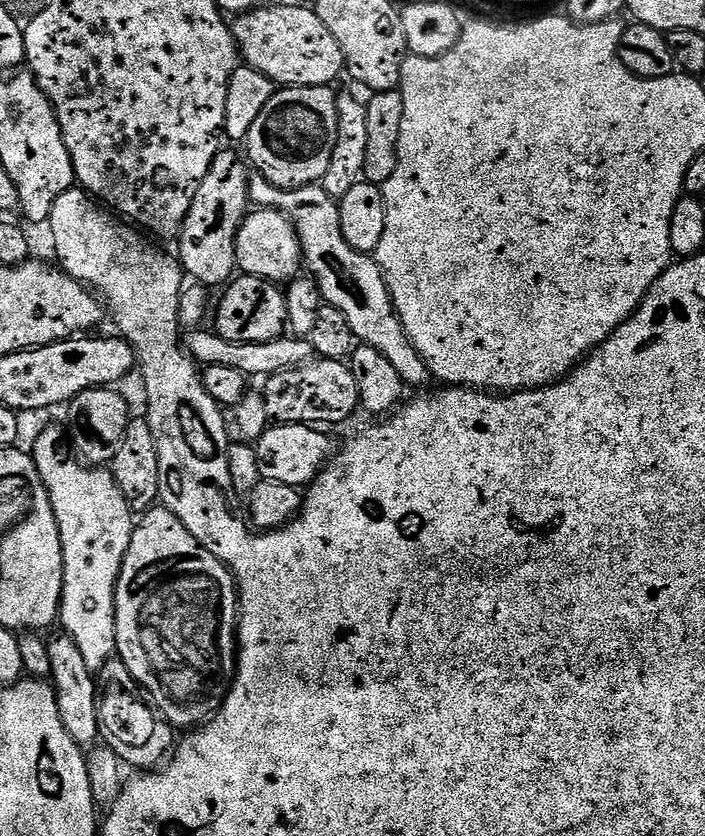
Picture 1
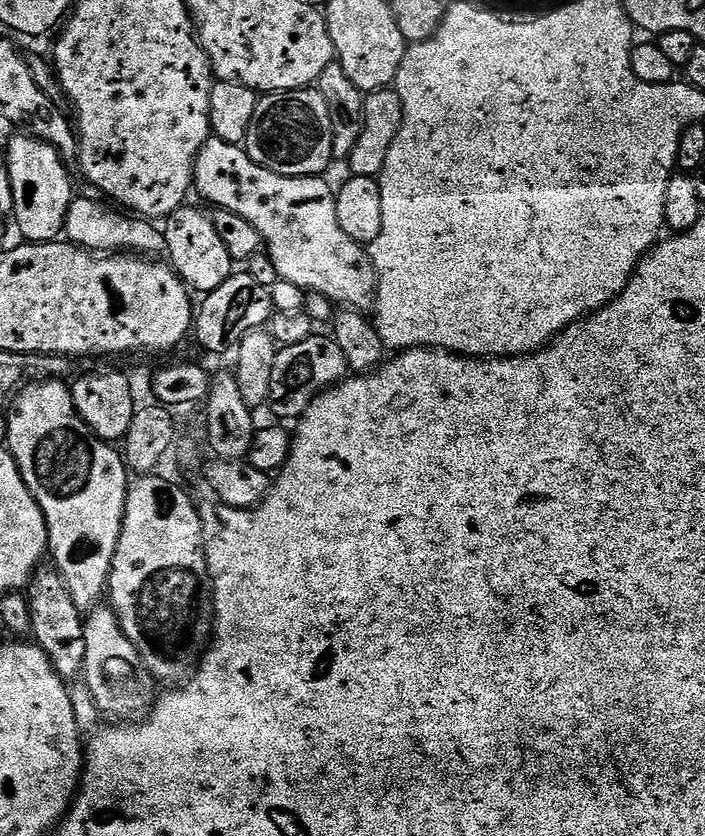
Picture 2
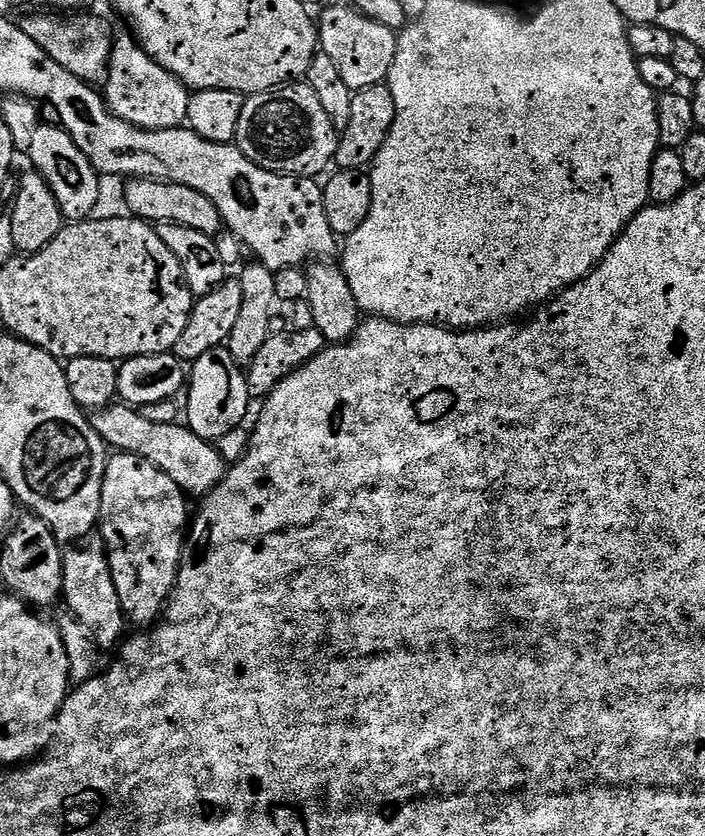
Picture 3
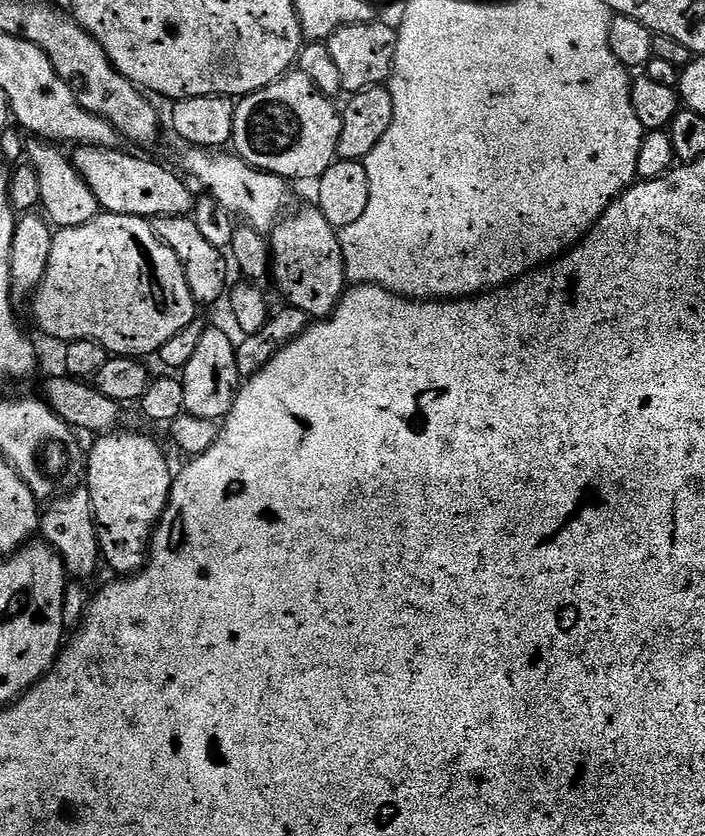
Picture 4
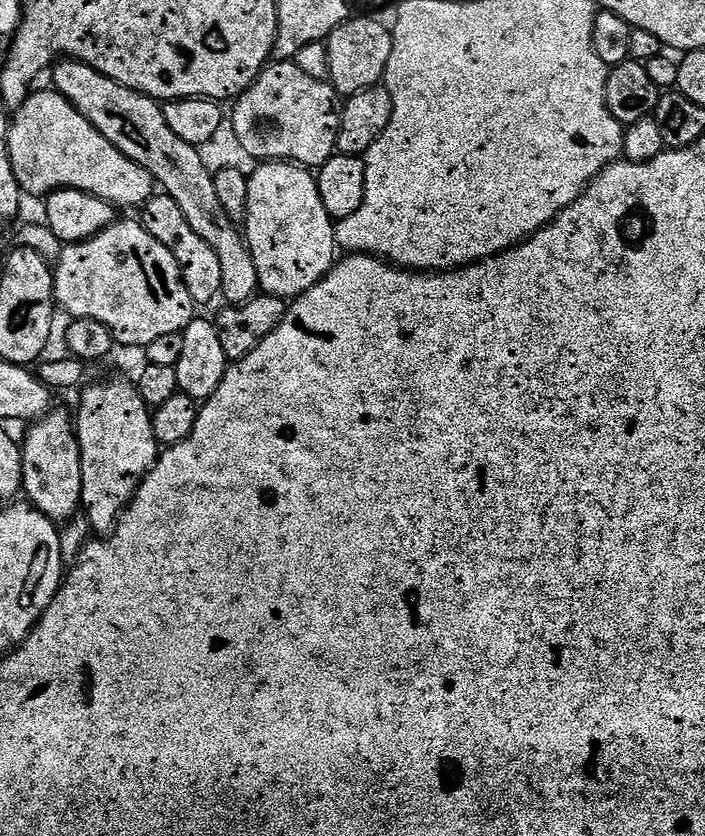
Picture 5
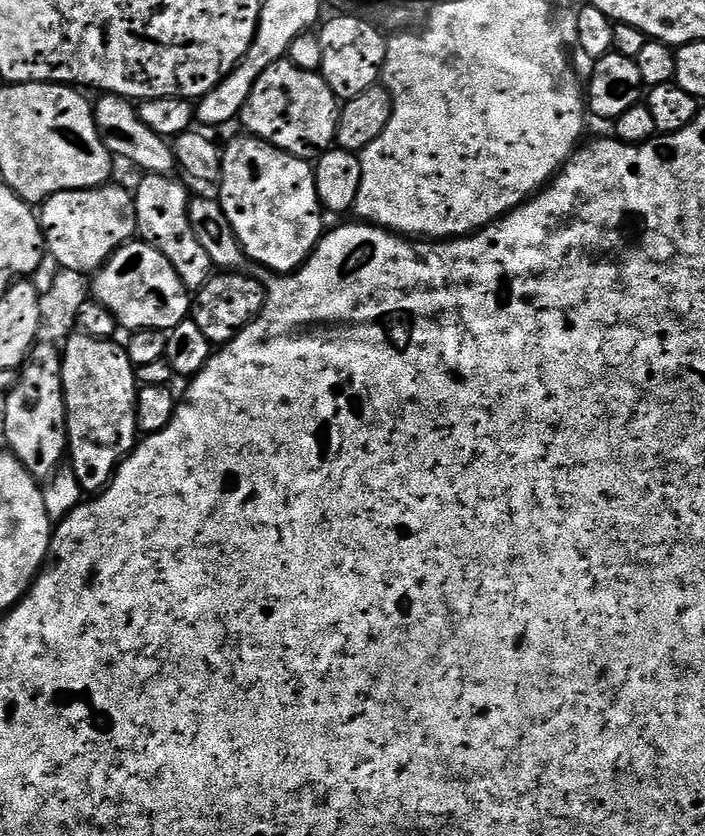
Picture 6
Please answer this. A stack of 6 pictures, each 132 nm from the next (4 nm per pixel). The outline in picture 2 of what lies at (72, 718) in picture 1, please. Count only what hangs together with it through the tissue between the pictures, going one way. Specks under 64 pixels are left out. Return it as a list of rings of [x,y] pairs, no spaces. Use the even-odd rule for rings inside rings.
[[[44,566],[37,571],[26,589],[26,595],[32,611],[31,639],[44,651],[46,658],[50,658],[54,670],[60,677],[66,682],[75,681],[84,671],[86,658],[85,617],[82,610],[74,606],[74,598],[70,598],[66,582],[52,566]]]

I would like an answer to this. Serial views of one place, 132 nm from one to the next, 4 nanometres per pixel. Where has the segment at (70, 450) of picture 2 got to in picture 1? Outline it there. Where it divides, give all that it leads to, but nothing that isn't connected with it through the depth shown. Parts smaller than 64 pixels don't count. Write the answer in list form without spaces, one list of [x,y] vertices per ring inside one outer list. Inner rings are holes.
[[[48,428],[37,438],[36,445],[30,448],[30,455],[36,461],[38,474],[50,494],[54,518],[58,522],[58,534],[62,538],[64,581],[58,620],[61,625],[64,623],[63,631],[74,638],[86,666],[90,666],[90,670],[96,674],[107,660],[116,656],[116,583],[126,558],[126,550],[130,550],[134,509],[107,467],[89,466],[76,458],[71,460],[66,453],[60,452],[59,444],[59,430]]]

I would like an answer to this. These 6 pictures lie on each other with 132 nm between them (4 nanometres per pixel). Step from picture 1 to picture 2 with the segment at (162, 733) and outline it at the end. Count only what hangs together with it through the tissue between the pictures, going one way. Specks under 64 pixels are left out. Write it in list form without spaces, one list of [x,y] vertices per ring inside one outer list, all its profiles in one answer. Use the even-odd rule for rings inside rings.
[[[97,606],[91,609],[84,622],[84,637],[86,638],[86,658],[84,659],[82,682],[90,690],[101,717],[108,719],[109,716],[112,719],[109,721],[112,722],[132,722],[151,712],[158,695],[157,681],[146,666],[142,654],[138,654],[138,650],[134,650],[134,642],[130,642],[130,638],[126,638],[115,610],[110,606]]]

